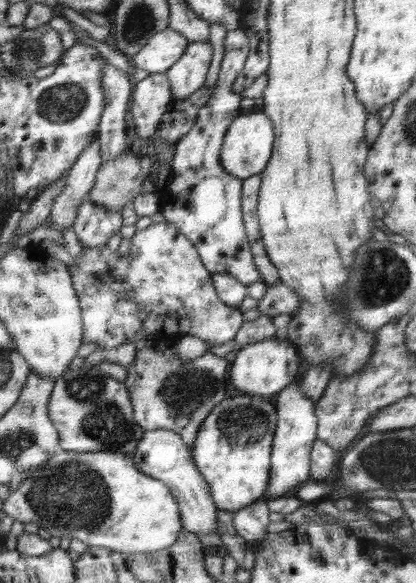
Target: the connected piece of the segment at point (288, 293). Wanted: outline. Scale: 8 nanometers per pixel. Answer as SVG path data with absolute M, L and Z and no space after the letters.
M277 283L275 286L267 288L265 295L257 303L257 310L262 315L272 318L282 314L293 315L300 306L298 296L300 295L291 291L286 284Z

